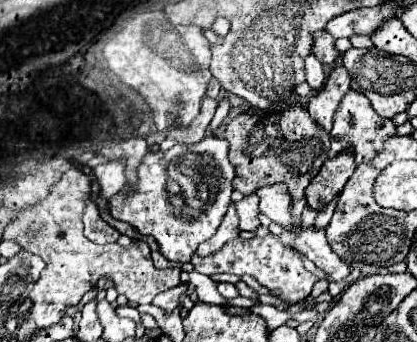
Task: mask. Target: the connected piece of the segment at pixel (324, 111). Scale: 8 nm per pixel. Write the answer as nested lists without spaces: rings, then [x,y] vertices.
[[[343,66],[331,68],[323,90],[319,94],[315,94],[307,104],[307,112],[311,114],[311,118],[317,122],[317,126],[321,130],[331,132],[335,110],[339,108],[343,96],[349,92],[349,88],[351,88],[349,72]]]

